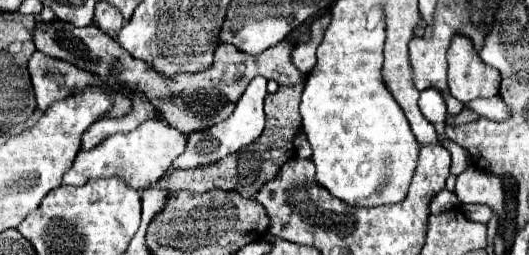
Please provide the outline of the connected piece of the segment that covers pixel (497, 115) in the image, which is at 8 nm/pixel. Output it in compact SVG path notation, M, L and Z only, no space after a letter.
M495 95L495 97L479 97L469 101L465 107L473 109L475 113L479 113L481 117L487 117L491 121L505 121L511 115L511 109L507 107L507 103Z

